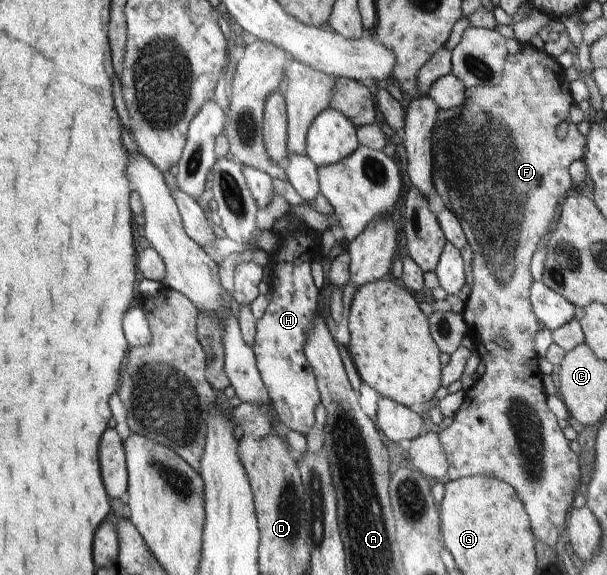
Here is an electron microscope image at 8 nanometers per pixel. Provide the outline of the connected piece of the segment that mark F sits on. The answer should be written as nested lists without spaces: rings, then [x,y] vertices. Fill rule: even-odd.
[[[523,44],[519,53],[516,55],[508,54],[505,57],[500,85],[497,85],[497,87],[483,85],[483,87],[467,88],[465,96],[468,103],[462,107],[455,107],[451,110],[440,109],[440,111],[437,111],[437,122],[436,126],[433,127],[432,136],[433,185],[435,185],[437,194],[443,200],[445,207],[453,213],[454,217],[459,219],[459,224],[473,250],[473,285],[471,285],[471,293],[463,302],[463,308],[460,312],[463,315],[463,319],[465,319],[465,323],[467,323],[467,327],[469,327],[468,336],[474,344],[474,349],[483,363],[485,363],[486,373],[481,377],[476,377],[475,383],[465,392],[465,401],[461,403],[461,407],[453,416],[453,423],[447,429],[441,431],[438,437],[447,457],[449,467],[448,480],[457,480],[473,475],[485,475],[486,477],[495,477],[509,483],[517,493],[529,517],[531,531],[539,547],[541,547],[541,541],[553,547],[557,543],[557,537],[560,539],[564,531],[567,509],[569,506],[573,506],[573,501],[575,501],[574,490],[576,487],[578,489],[581,487],[581,469],[579,469],[579,455],[571,450],[569,446],[570,441],[565,437],[563,429],[559,427],[557,417],[555,417],[547,405],[548,395],[544,391],[542,372],[540,371],[538,356],[534,349],[534,338],[537,331],[545,328],[537,321],[537,317],[533,315],[533,309],[531,309],[530,288],[534,281],[531,276],[530,263],[535,251],[537,251],[537,244],[541,241],[541,238],[554,228],[559,206],[565,198],[565,193],[574,186],[569,174],[569,167],[574,161],[584,160],[586,155],[586,137],[579,133],[579,129],[573,123],[567,123],[569,131],[567,131],[565,138],[559,139],[557,137],[557,125],[563,123],[563,121],[571,121],[569,119],[570,109],[571,105],[574,104],[570,95],[569,82],[566,79],[566,71],[557,63],[556,59],[553,59],[545,51],[533,47],[531,44]],[[495,337],[506,338],[511,344],[511,348],[503,349],[503,347],[497,345],[494,341]]]

